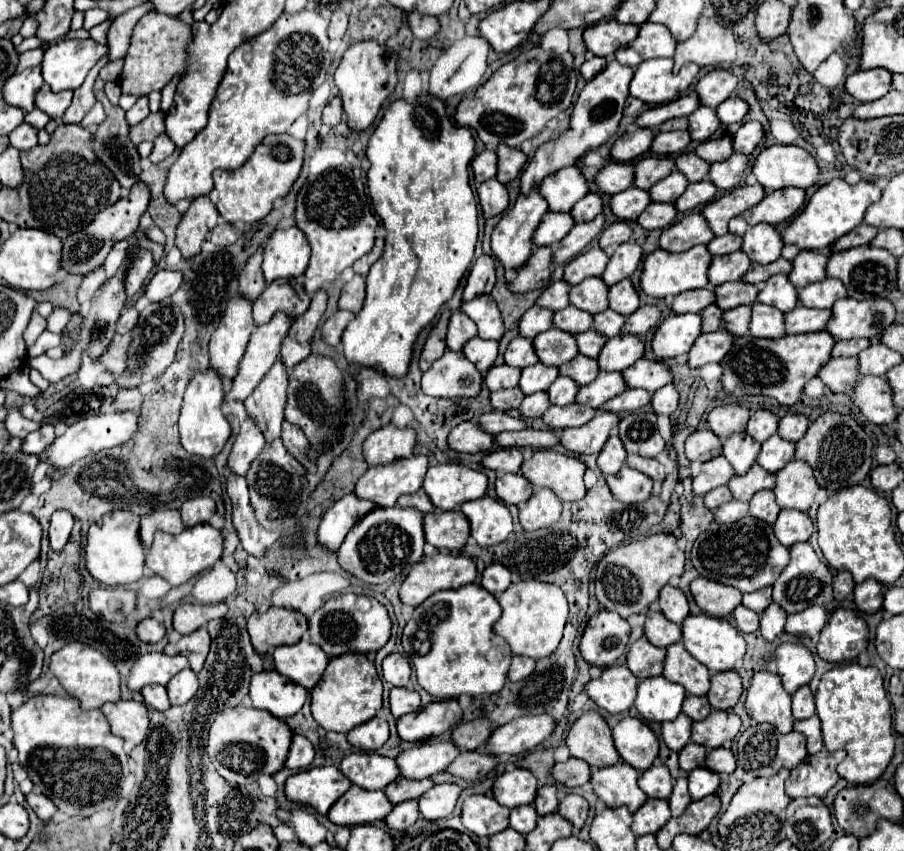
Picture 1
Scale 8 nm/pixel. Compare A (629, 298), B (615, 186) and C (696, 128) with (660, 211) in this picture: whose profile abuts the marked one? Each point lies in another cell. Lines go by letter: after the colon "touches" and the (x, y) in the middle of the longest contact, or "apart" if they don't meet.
A: apart
B: apart
C: apart

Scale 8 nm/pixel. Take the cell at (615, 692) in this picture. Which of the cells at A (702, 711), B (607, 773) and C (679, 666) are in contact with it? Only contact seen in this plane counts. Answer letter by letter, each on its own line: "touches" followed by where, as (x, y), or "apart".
A: apart
B: apart
C: apart

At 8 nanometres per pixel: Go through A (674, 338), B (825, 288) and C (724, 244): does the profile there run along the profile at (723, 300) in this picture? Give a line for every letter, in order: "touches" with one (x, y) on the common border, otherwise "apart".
A: apart
B: apart
C: apart

